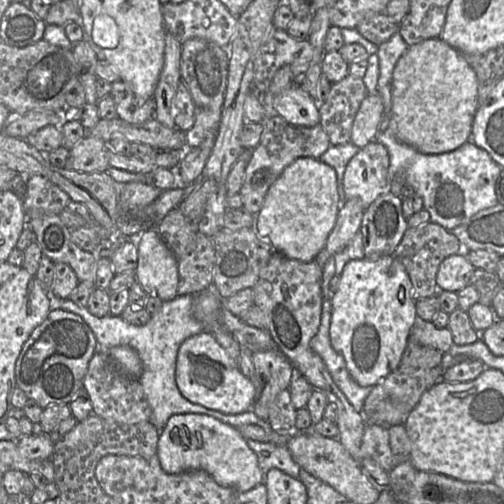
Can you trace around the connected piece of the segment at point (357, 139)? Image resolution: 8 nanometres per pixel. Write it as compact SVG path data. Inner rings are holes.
M379 93L368 94L362 101L355 116L350 142L363 148L375 140L378 134L378 125L384 115L384 104Z

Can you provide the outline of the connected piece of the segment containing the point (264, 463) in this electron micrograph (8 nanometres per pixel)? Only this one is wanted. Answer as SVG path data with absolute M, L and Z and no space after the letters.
M246 439L248 446L256 453L258 464L263 472L263 483L267 472L277 468L286 474L299 478L300 466L293 460L286 446L270 442L261 442L255 439Z

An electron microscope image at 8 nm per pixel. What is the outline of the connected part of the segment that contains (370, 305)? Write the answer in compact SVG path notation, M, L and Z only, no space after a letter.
M394 256L349 261L332 299L330 343L340 353L347 371L362 387L373 387L400 365L416 319L416 300L404 265Z

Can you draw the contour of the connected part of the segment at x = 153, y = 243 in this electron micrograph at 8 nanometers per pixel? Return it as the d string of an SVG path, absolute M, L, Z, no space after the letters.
M150 229L136 238L138 260L136 280L148 295L156 295L163 302L171 301L178 296L178 259L167 247L159 232Z

